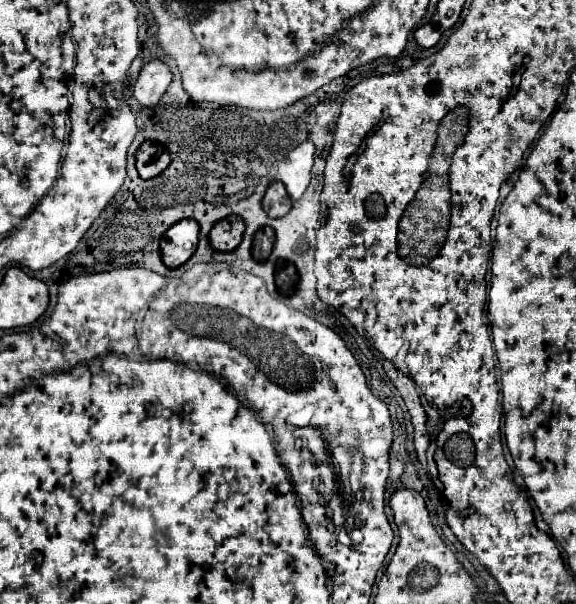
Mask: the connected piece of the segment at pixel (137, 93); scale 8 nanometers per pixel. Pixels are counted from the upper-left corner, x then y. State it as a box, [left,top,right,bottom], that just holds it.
[133,60,171,108]

